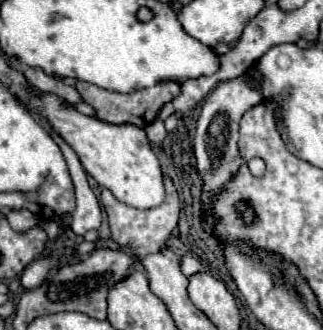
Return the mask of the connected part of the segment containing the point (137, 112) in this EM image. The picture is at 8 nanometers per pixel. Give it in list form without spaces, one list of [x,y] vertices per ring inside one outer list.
[[[78,82],[76,90],[82,94],[84,102],[88,102],[90,106],[96,108],[100,120],[112,122],[112,124],[136,124],[136,126],[144,128],[144,126],[148,126],[158,116],[160,108],[166,102],[170,102],[180,92],[180,84],[176,84],[176,82],[162,82],[162,84],[156,84],[152,88],[134,90],[130,94],[120,94],[120,92],[104,90],[104,88],[100,88],[96,84],[90,84],[90,82]]]

